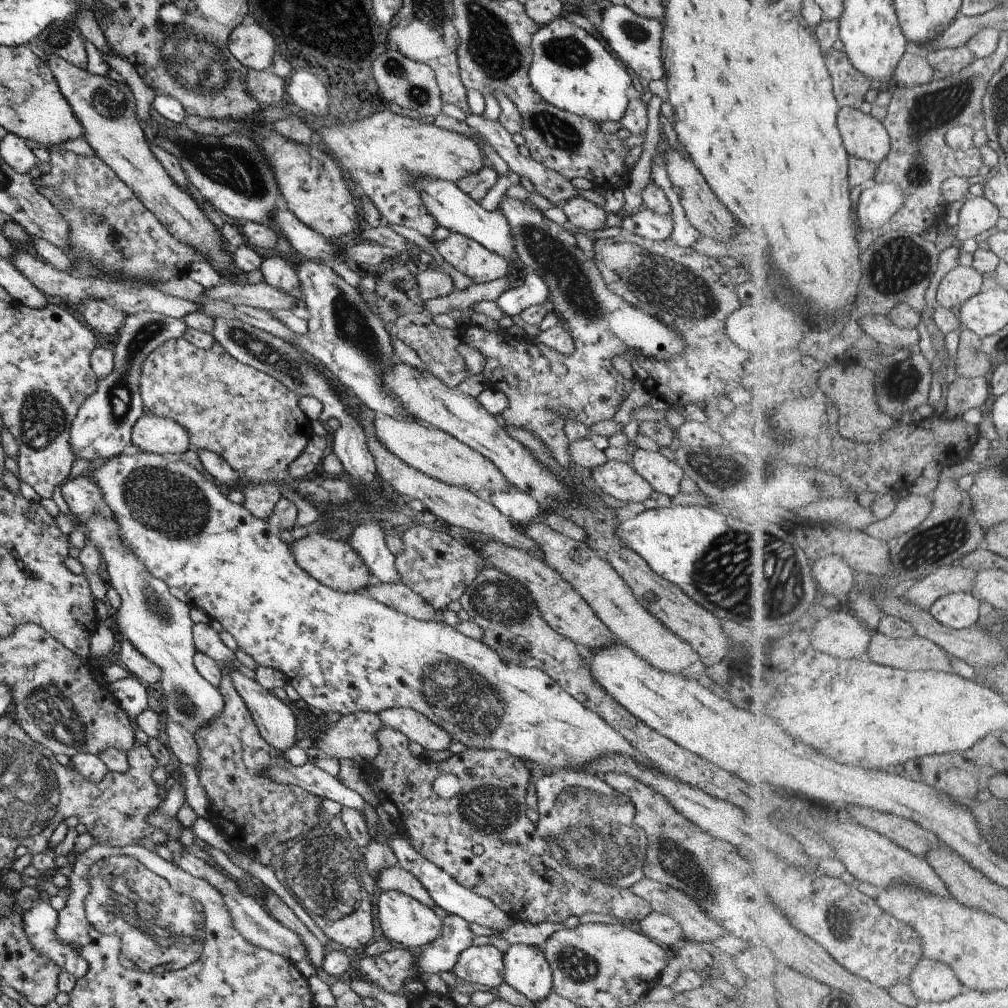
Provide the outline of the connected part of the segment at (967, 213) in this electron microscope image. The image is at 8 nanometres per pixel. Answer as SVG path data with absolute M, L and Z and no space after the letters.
M987 196L970 197L959 212L959 239L962 241L965 236L973 238L979 236L983 230L993 228L1000 215L997 204Z

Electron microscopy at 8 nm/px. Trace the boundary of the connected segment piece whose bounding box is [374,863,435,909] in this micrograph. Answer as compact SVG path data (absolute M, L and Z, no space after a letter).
M398 863L382 868L374 874L374 884L381 890L395 891L406 894L421 904L432 909L435 905L427 891L419 884L419 881L408 871L405 871Z

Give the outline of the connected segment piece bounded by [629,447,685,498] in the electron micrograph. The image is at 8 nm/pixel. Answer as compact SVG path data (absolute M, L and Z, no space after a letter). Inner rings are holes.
M636 447L629 462L632 469L650 485L654 495L665 494L669 498L679 491L683 474L677 463L672 462L658 451L652 452Z

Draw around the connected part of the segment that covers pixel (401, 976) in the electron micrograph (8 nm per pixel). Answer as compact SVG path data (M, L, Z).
M393 948L359 962L357 972L363 980L387 993L397 994L404 982L417 977L419 970L414 963L416 953L407 948Z

